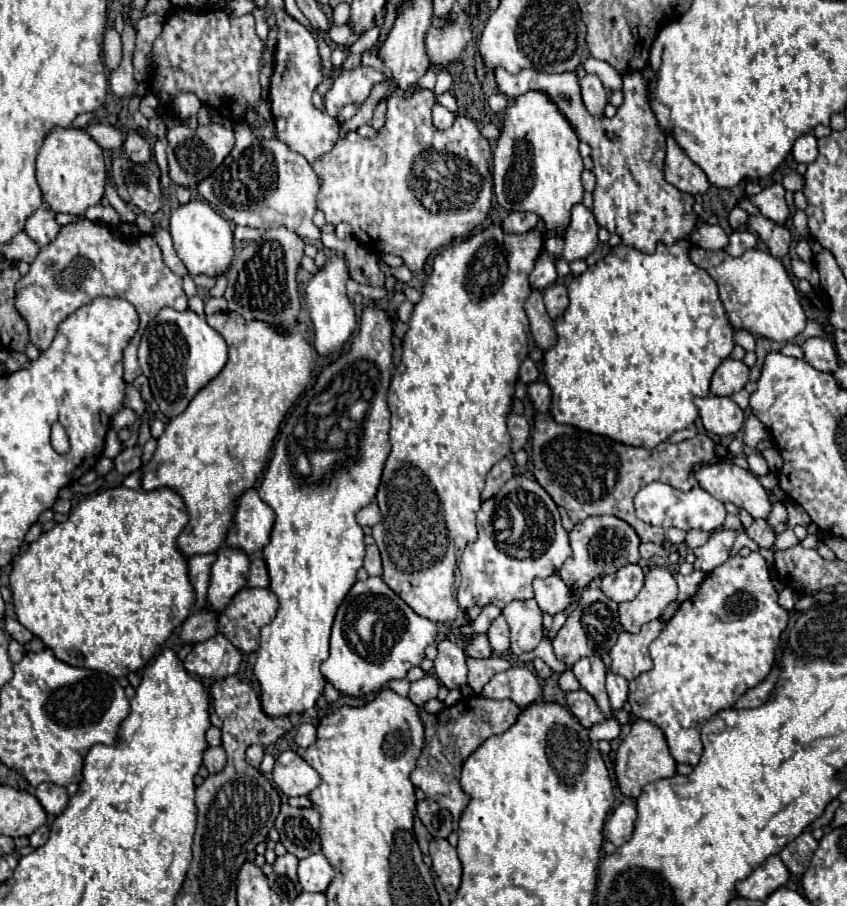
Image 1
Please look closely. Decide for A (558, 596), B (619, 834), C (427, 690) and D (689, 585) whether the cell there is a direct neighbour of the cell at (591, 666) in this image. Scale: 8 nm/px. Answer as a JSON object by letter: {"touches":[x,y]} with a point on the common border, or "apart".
{"A":"apart","B":"apart","C":"apart","D":"apart"}

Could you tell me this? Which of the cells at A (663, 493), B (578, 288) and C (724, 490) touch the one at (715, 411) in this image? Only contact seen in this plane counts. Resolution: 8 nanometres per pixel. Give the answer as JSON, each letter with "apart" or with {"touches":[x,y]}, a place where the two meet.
{"A":"apart","B":{"touches":[696,405]},"C":"apart"}

